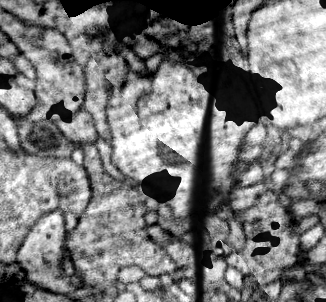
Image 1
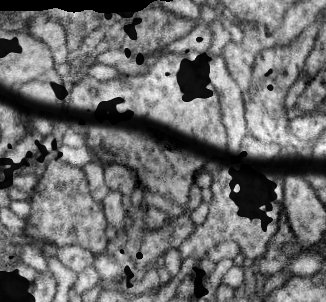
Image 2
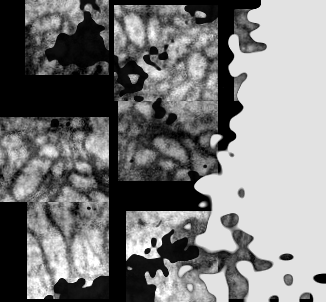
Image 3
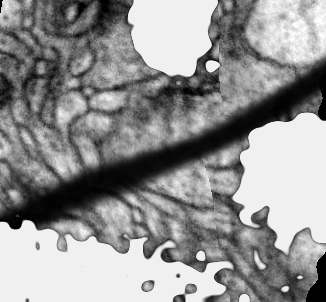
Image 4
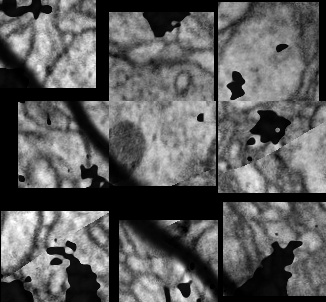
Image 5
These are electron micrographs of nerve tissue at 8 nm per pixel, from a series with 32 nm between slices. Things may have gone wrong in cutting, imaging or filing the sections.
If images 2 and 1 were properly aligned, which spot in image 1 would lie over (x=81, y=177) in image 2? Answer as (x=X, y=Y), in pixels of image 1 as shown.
(x=248, y=220)

